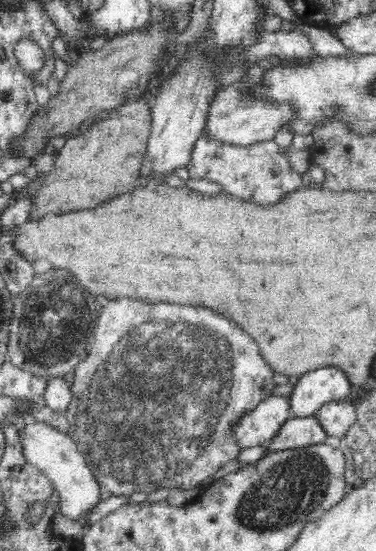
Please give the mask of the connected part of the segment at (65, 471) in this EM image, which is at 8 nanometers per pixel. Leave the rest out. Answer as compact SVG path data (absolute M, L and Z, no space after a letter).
M27 419L26 426L20 428L18 437L20 437L24 460L43 471L51 480L52 486L58 491L60 514L85 525L87 514L101 500L102 489L95 476L92 476L87 459L83 455L83 451L75 444L74 438L53 428L50 423L31 419Z

